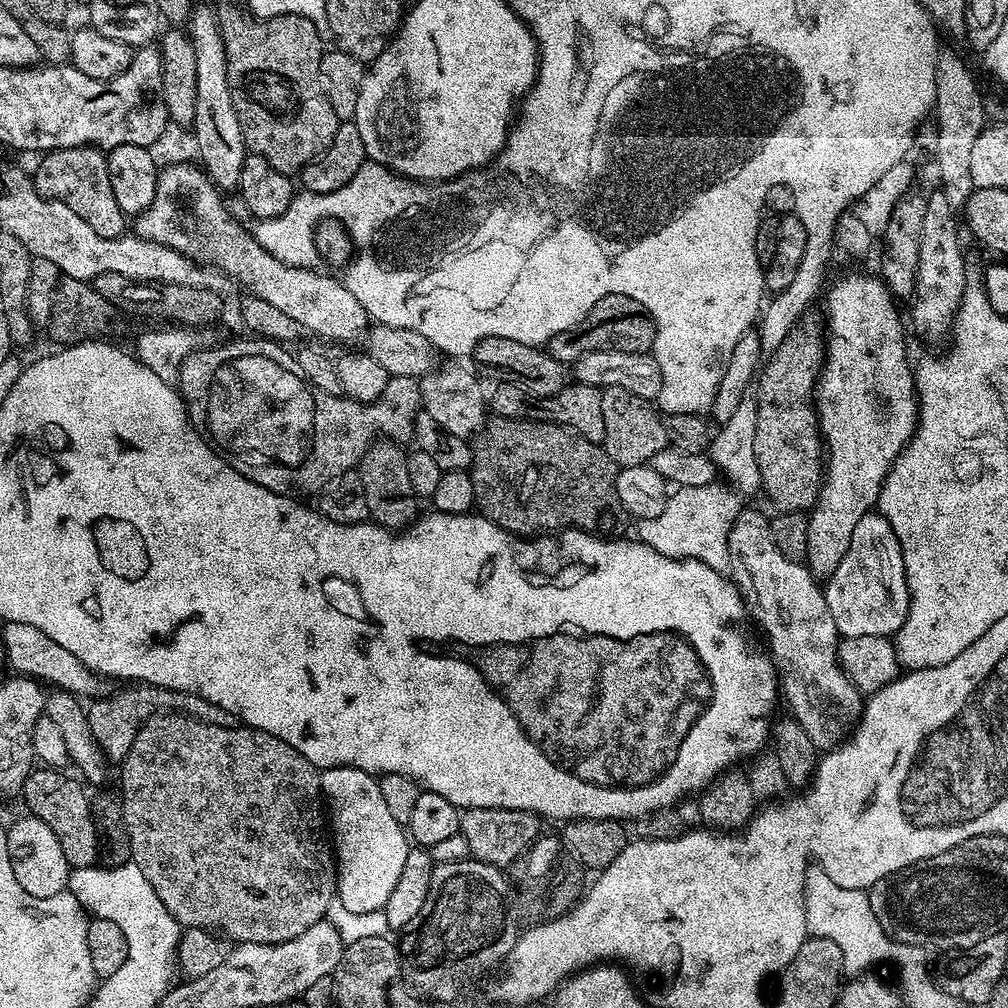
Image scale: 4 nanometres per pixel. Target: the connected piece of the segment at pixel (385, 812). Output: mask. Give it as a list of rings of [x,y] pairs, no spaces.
[[[354,767],[327,768],[320,786],[330,817],[339,903],[360,915],[381,911],[402,874],[410,847],[407,833],[391,816],[379,781],[371,773]]]

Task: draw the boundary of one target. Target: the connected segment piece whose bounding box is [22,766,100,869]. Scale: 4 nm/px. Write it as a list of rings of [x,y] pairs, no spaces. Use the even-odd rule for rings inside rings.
[[[47,766],[37,767],[24,779],[22,797],[27,811],[50,826],[70,868],[91,868],[97,863],[100,847],[92,821],[90,796],[84,793],[85,785],[79,779],[71,780],[66,773]]]

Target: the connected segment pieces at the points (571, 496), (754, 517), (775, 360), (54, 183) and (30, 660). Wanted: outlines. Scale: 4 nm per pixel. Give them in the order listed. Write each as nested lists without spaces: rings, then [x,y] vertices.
[[[548,418],[540,421],[516,419],[489,419],[471,441],[470,475],[479,515],[513,534],[555,534],[566,528],[580,528],[593,534],[616,534],[619,528],[630,523],[628,513],[623,510],[604,512],[616,494],[618,465],[605,454],[601,445]]]
[[[743,509],[738,514],[732,528],[729,532],[727,548],[729,550],[729,575],[732,582],[741,588],[741,595],[746,597],[746,608],[758,623],[764,627],[764,632],[768,635],[768,648],[770,659],[774,665],[777,673],[782,677],[782,700],[788,703],[791,719],[795,720],[798,726],[802,726],[802,730],[806,730],[806,738],[810,738],[810,742],[814,742],[817,750],[831,750],[841,743],[849,735],[850,730],[855,729],[859,719],[860,713],[864,711],[866,703],[865,697],[854,686],[854,682],[850,682],[848,675],[840,669],[839,663],[836,659],[836,645],[838,643],[838,633],[834,626],[834,618],[830,618],[830,610],[824,601],[824,589],[818,584],[816,586],[813,573],[808,571],[807,567],[799,561],[786,558],[784,554],[777,548],[777,544],[773,540],[771,521],[762,513],[756,510]]]
[[[811,314],[787,332],[787,335],[775,345],[772,357],[763,365],[758,379],[755,381],[756,396],[754,403],[757,410],[757,428],[754,434],[754,454],[757,468],[760,471],[759,487],[764,487],[770,503],[780,512],[807,513],[815,505],[820,496],[822,483],[822,437],[816,418],[814,407],[814,393],[816,378],[824,362],[824,348],[822,347],[822,324]]]
[[[83,144],[80,148],[53,148],[39,159],[34,183],[40,196],[70,206],[70,210],[74,210],[82,222],[90,222],[90,227],[96,234],[102,234],[102,238],[125,235],[126,217],[114,198],[114,186],[110,186],[105,149],[93,148],[90,144]]]
[[[7,622],[4,627],[4,656],[13,668],[13,673],[24,678],[39,678],[41,681],[49,680],[52,686],[65,692],[72,693],[77,698],[96,698],[101,695],[101,677],[91,672],[70,650],[62,650],[58,642],[46,638],[38,626],[26,626],[26,622]]]

